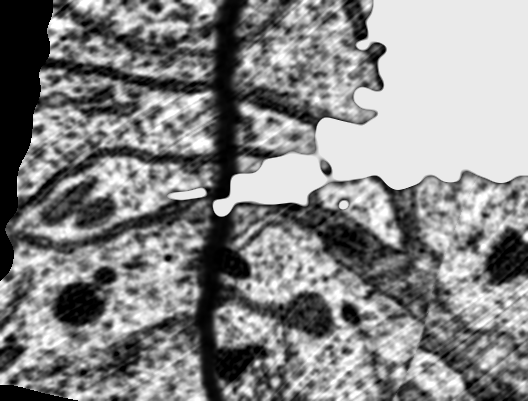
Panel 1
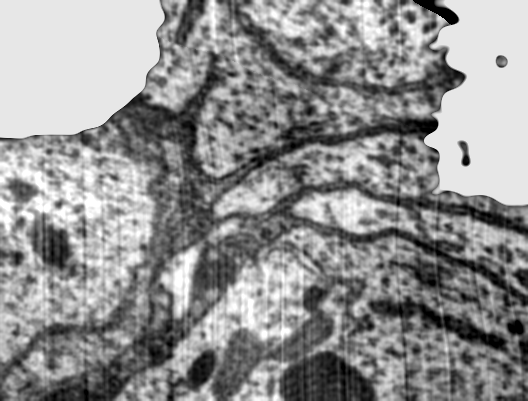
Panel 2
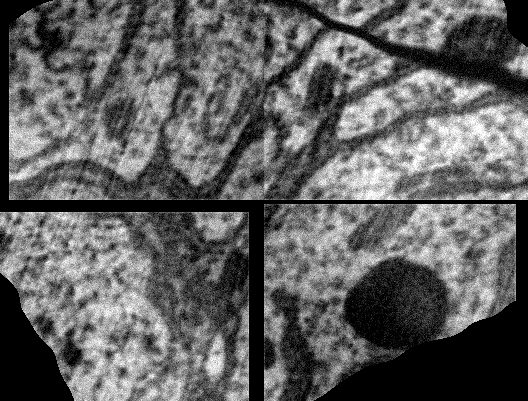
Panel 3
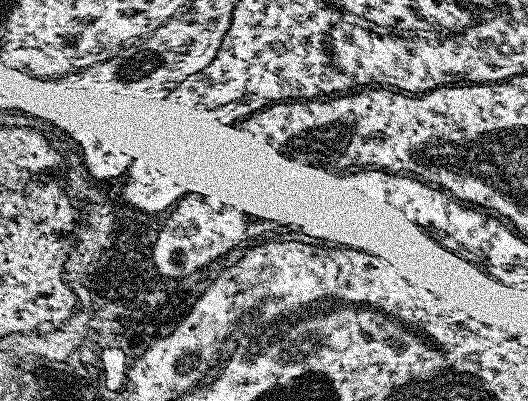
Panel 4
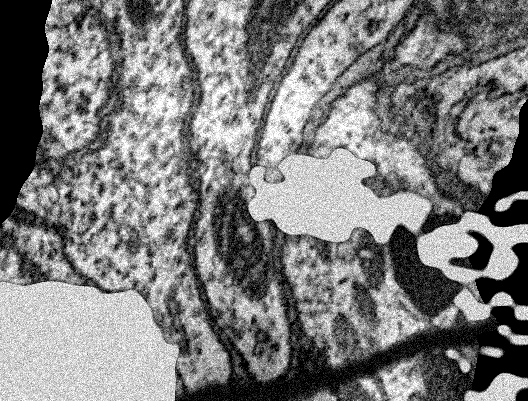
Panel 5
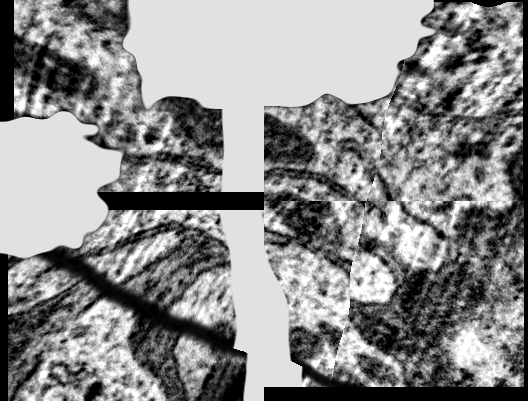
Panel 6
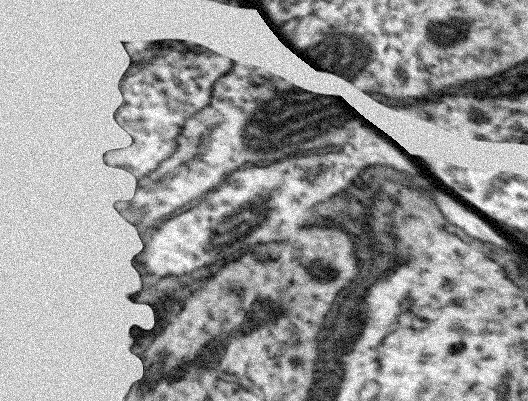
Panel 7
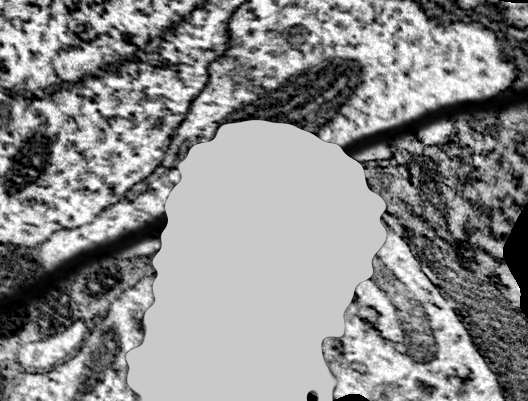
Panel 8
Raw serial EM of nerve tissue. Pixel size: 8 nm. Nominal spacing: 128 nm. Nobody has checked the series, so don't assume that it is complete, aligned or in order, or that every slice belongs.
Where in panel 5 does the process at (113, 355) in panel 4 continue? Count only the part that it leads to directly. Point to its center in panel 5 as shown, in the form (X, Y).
(373, 390)

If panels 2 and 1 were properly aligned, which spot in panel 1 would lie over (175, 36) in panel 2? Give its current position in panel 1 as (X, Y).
(355, 3)

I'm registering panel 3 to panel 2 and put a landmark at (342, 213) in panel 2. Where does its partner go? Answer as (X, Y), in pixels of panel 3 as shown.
(355, 123)

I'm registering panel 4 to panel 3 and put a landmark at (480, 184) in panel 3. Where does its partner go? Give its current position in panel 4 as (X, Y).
(406, 336)

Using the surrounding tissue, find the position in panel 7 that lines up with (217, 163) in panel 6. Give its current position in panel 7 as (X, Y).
(326, 136)

